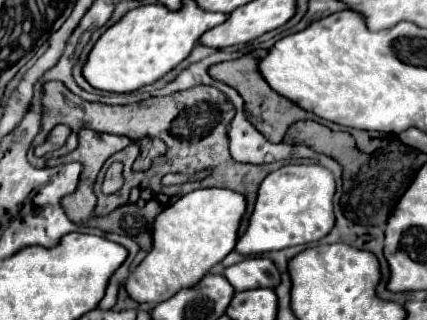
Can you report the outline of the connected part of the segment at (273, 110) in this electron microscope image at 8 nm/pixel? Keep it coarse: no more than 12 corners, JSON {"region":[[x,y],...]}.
{"region":[[257,55],[211,65],[217,81],[243,97],[247,119],[271,143],[313,119],[275,95]]}

